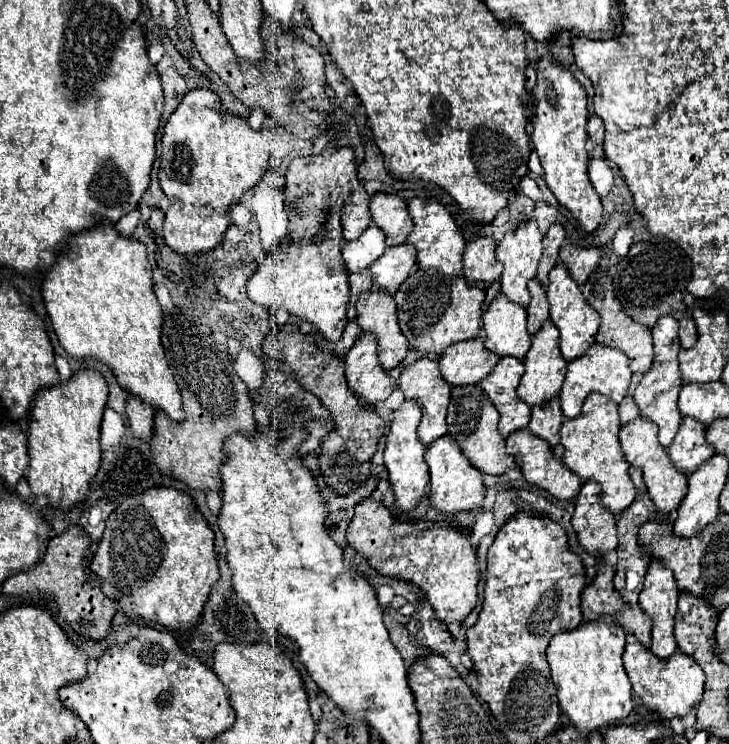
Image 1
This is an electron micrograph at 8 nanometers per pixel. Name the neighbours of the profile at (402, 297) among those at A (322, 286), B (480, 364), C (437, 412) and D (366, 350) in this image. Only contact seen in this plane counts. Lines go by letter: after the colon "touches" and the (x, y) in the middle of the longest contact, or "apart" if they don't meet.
A: apart
B: touches (457, 342)
C: touches (430, 357)
D: apart

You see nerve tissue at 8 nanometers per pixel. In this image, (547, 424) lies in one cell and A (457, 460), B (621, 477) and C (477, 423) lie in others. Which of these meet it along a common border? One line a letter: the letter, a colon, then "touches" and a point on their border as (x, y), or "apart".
A: apart
B: touches (559, 430)
C: apart

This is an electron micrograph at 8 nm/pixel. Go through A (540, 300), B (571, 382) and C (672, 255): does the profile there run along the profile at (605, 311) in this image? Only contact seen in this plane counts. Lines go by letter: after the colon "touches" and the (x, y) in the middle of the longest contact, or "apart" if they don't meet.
A: apart
B: touches (618, 350)
C: touches (623, 309)

